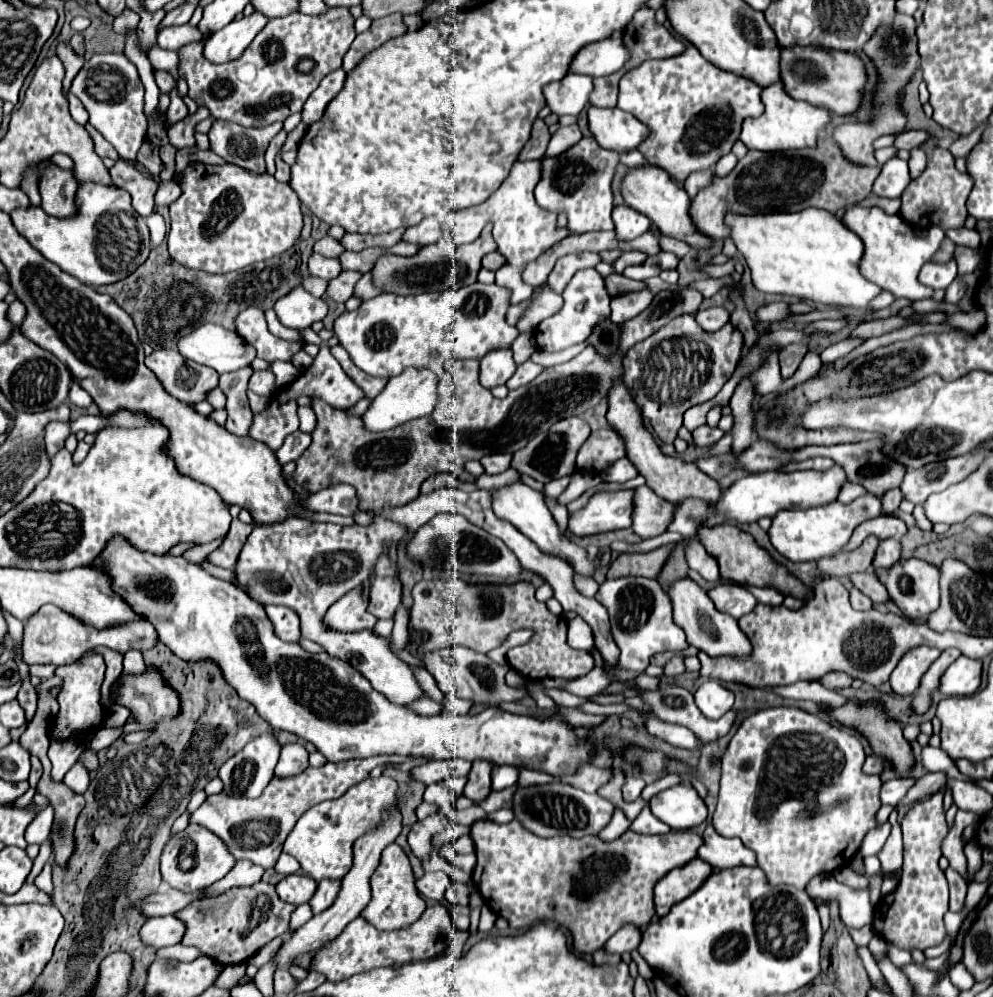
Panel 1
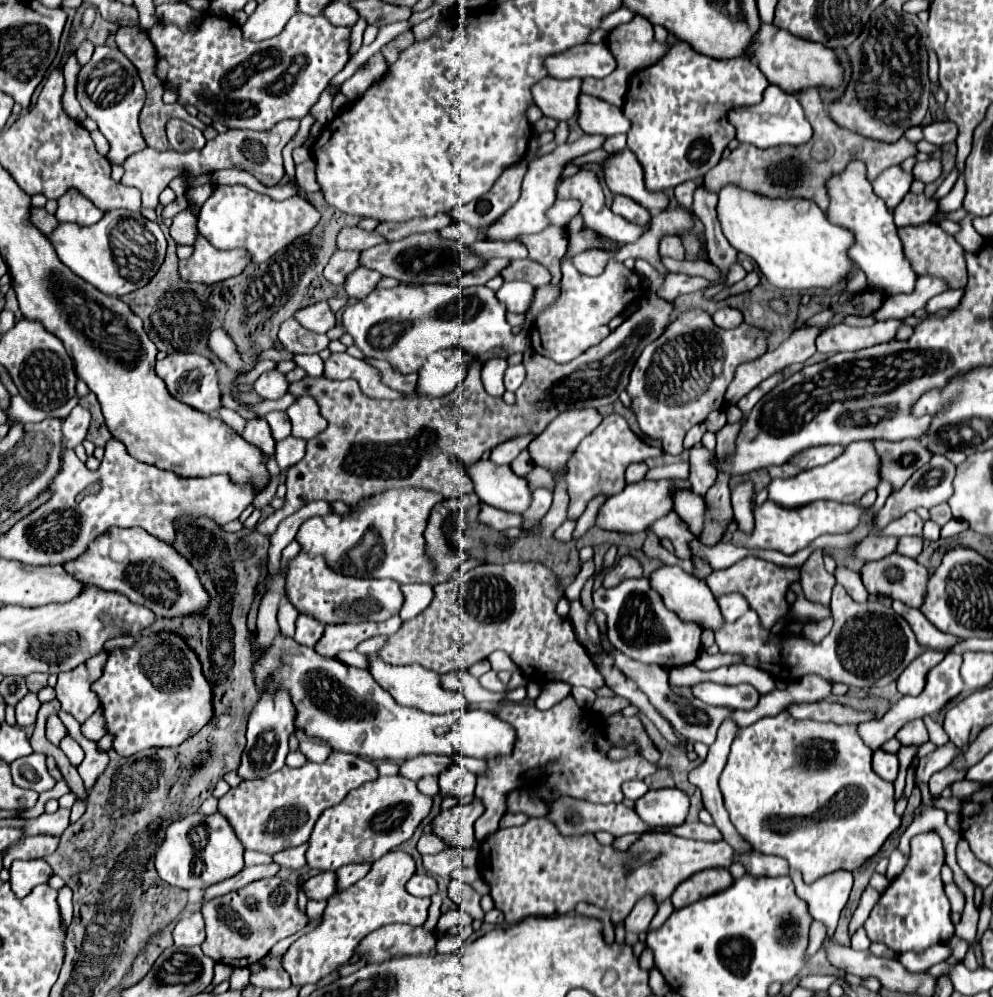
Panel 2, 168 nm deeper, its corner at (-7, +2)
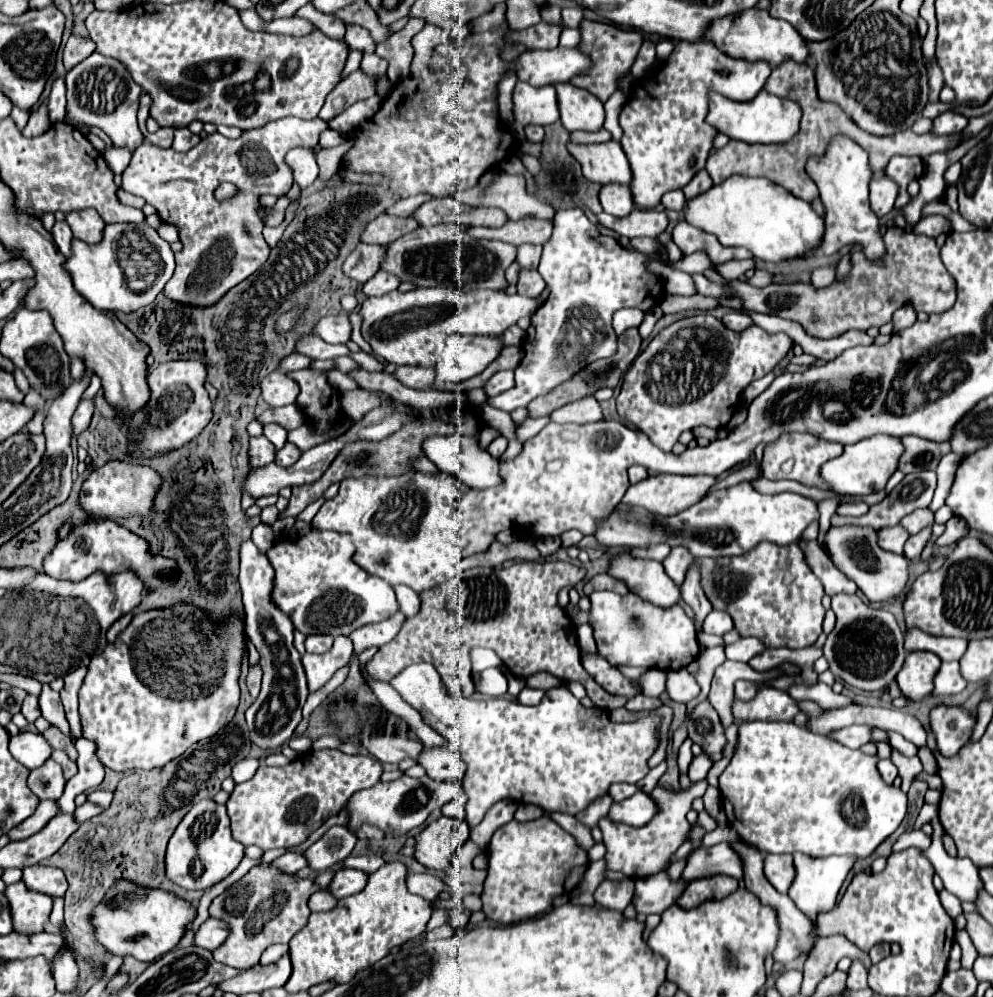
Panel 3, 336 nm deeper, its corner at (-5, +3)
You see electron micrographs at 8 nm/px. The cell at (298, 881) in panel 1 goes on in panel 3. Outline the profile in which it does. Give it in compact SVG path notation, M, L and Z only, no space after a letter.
M342 867L342 869L338 869L338 871L334 873L334 877L332 877L330 885L328 885L328 891L330 891L334 897L342 899L342 897L354 895L354 893L358 893L360 889L364 889L366 879L368 879L366 873L356 871L356 869L346 869L346 867Z

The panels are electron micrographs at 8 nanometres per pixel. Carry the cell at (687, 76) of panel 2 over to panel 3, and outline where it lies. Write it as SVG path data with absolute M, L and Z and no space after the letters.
M688 41L676 43L670 57L662 63L662 67L650 71L648 75L642 75L634 81L632 91L624 103L624 109L620 113L620 127L624 129L624 135L620 139L620 145L632 165L632 193L636 207L656 207L664 193L682 189L692 181L692 177L704 169L706 159L710 155L712 143L718 135L718 131L706 123L708 115L708 95L720 93L732 101L750 101L756 97L766 79L770 77L768 65L750 65L748 61L738 61L720 49L712 41L702 41L698 45L690 45Z

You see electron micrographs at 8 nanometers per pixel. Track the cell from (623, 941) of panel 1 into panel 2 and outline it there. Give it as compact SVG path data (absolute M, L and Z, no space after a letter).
M642 898L640 902L636 902L634 910L628 914L626 930L632 930L636 934L646 932L654 914L656 914L656 910L658 910L658 906L656 906L656 902L652 902L652 898Z

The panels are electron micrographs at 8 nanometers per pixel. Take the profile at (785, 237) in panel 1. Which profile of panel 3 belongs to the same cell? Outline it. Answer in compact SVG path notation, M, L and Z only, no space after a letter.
M730 177L720 185L714 185L704 195L698 195L694 201L686 203L686 221L694 227L704 229L706 233L716 235L716 239L724 247L746 247L752 251L754 259L762 259L768 263L780 263L784 259L798 259L804 257L808 251L820 247L826 225L824 219L812 209L810 203L796 199L780 185L774 185L766 179L752 179L752 177Z

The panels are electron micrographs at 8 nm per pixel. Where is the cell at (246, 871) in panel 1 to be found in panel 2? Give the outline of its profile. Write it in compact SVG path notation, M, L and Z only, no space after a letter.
M246 850L246 852L244 852L244 862L246 862L246 866L252 866L252 864L270 864L270 862L272 862L272 856L262 854L262 852Z

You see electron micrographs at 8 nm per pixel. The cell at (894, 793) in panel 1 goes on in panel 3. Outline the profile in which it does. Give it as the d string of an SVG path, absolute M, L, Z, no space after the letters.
M936 707L930 713L932 731L936 735L938 751L944 757L954 757L962 745L966 743L966 737L972 735L974 719L964 711L962 707Z

